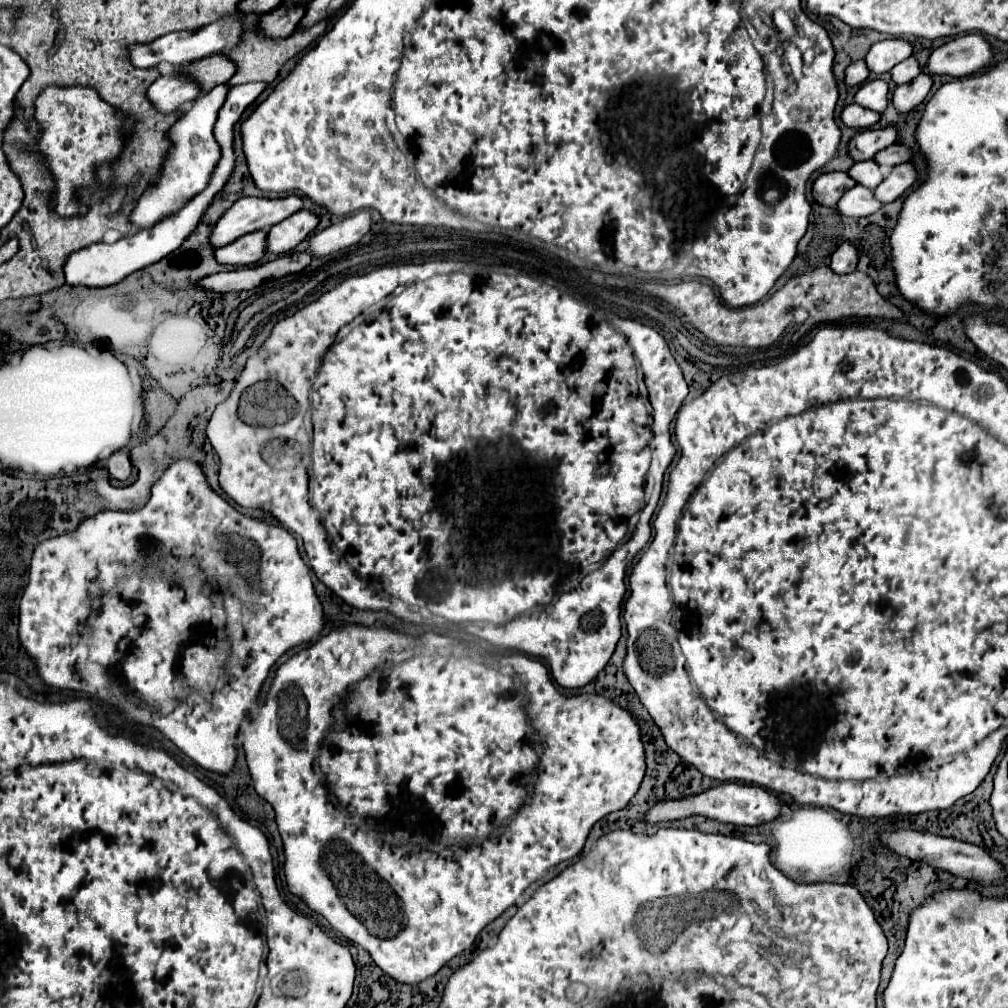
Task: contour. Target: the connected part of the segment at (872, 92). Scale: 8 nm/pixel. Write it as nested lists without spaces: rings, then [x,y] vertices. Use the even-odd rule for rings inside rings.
[[[872,80],[872,82],[864,82],[856,96],[854,102],[862,108],[874,110],[874,112],[884,112],[886,104],[888,104],[888,84],[884,80]]]

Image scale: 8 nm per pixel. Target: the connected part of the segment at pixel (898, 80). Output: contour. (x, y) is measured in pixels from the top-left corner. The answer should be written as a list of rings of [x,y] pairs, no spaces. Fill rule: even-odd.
[[[906,58],[904,62],[900,62],[900,64],[896,64],[896,68],[890,72],[892,74],[892,82],[894,84],[906,84],[906,82],[910,82],[910,80],[914,80],[918,74],[920,74],[920,68],[918,68],[918,62],[916,62],[916,58]]]

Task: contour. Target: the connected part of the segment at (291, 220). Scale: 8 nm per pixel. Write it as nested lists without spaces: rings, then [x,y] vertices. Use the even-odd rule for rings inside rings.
[[[300,210],[292,216],[288,216],[286,220],[282,220],[280,224],[276,224],[268,230],[266,252],[286,254],[286,252],[294,250],[316,226],[318,226],[318,216],[308,210]]]

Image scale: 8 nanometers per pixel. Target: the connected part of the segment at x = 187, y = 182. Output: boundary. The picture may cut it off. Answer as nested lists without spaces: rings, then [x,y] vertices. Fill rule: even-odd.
[[[216,86],[210,92],[198,96],[192,108],[174,122],[174,126],[168,132],[170,150],[160,168],[160,176],[154,184],[150,184],[150,190],[146,190],[142,198],[138,198],[136,208],[132,210],[132,216],[130,216],[132,226],[136,228],[154,226],[164,216],[170,216],[176,210],[180,210],[192,196],[196,196],[198,192],[206,188],[210,174],[216,168],[218,156],[220,156],[220,148],[218,148],[218,142],[214,140],[212,128],[218,118],[218,110],[226,100],[226,92],[228,92],[228,86]]]

